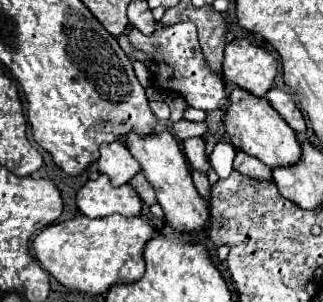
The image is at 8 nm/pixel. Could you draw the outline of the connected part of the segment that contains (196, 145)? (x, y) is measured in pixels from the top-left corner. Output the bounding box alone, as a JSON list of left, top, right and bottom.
[182,137,210,173]

